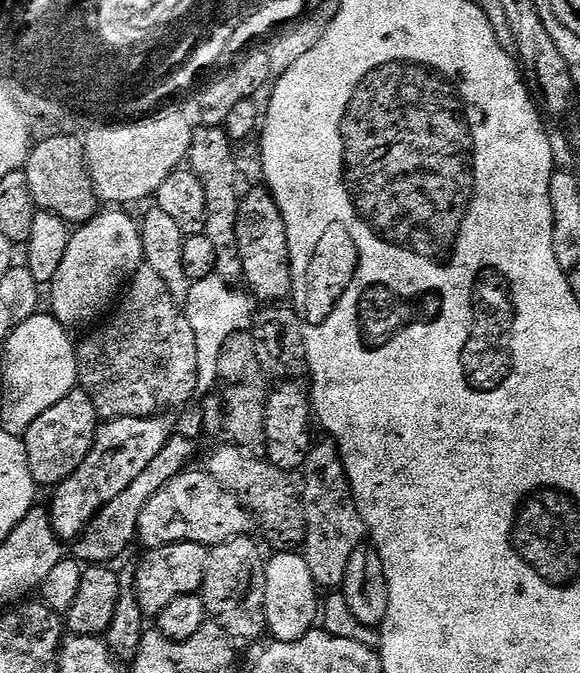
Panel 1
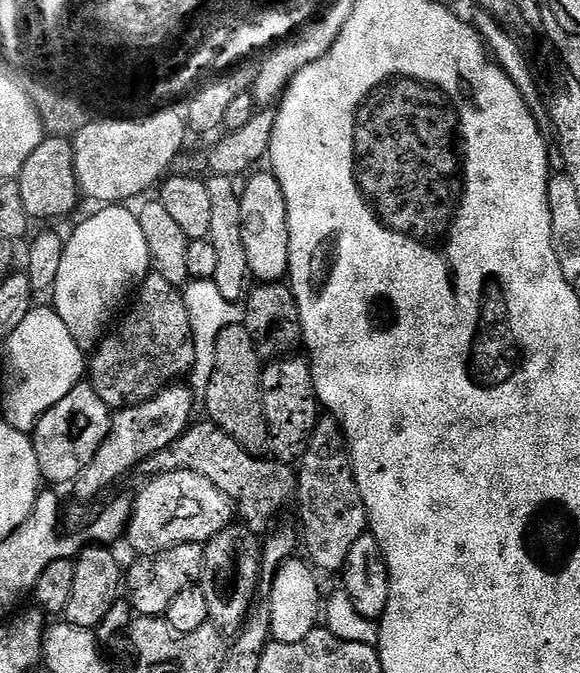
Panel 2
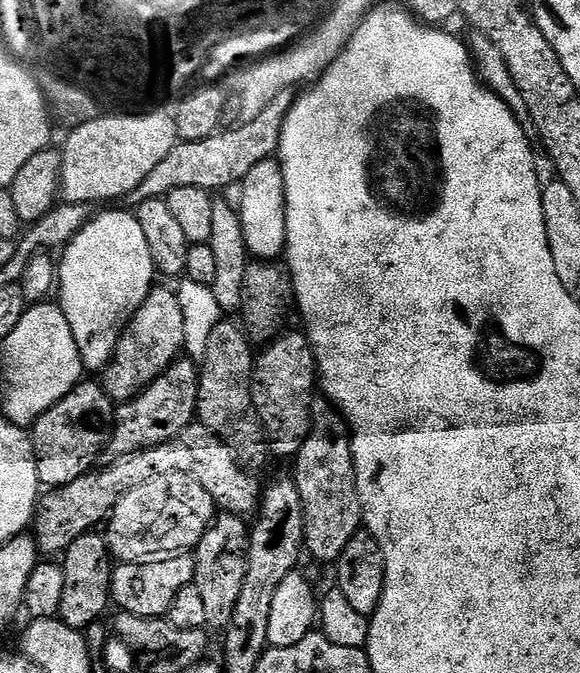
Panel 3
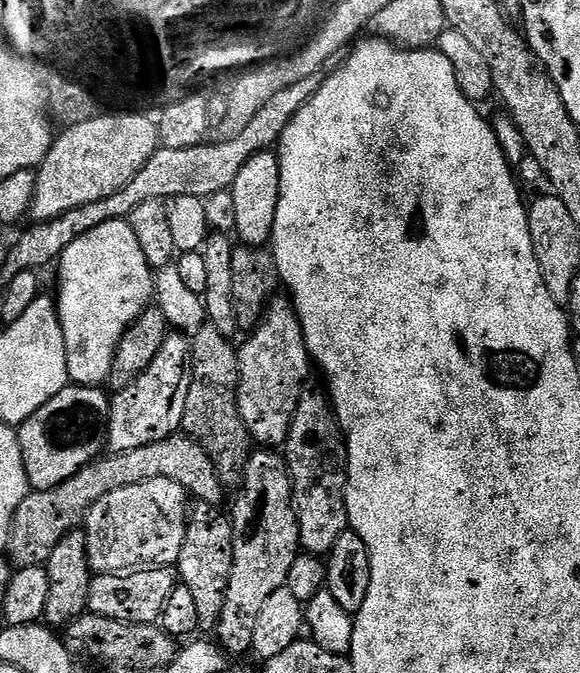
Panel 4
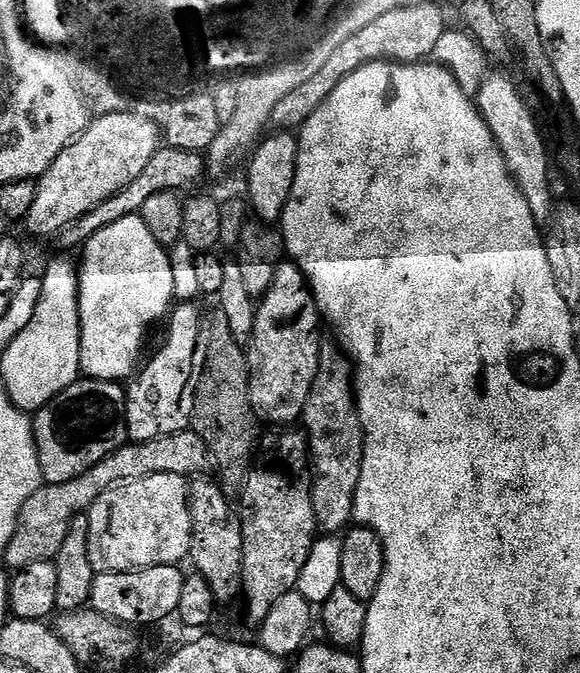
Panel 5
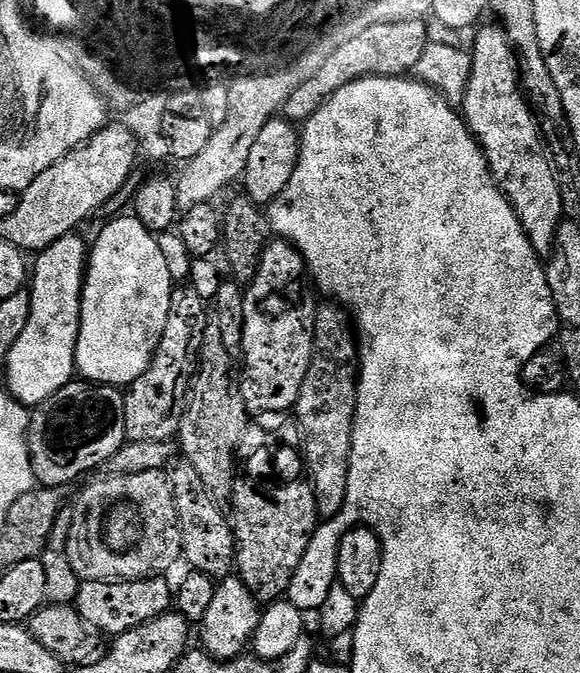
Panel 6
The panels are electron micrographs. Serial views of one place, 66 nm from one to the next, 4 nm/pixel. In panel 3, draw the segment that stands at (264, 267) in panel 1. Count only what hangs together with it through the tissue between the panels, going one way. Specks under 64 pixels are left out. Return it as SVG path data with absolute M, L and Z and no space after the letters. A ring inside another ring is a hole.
M273 158L258 162L258 166L251 168L250 174L246 174L246 178L240 181L238 191L240 191L238 213L249 257L255 258L257 261L279 261L285 255L288 246L286 194L279 159Z

